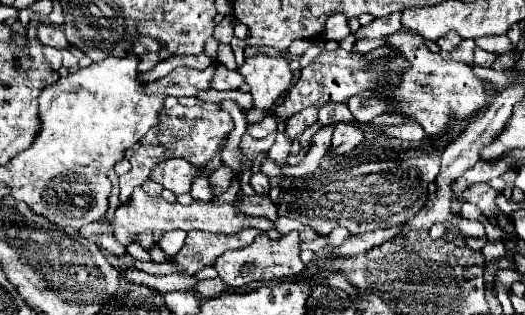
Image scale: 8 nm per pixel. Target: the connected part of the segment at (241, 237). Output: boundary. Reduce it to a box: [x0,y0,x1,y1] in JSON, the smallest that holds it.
[166,228,261,275]

